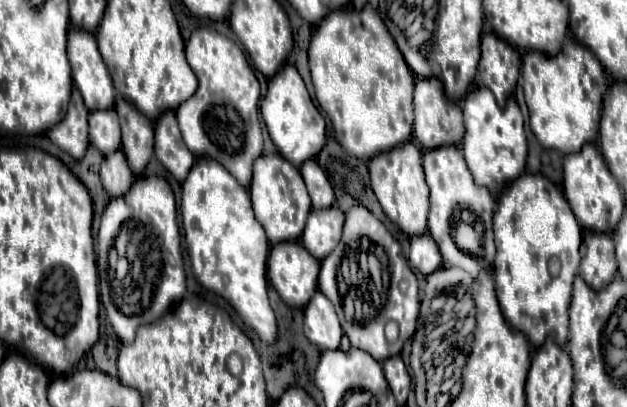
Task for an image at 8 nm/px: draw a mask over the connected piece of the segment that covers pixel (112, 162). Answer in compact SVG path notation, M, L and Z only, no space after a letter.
M122 150L112 152L104 158L100 168L100 180L110 198L126 196L126 192L130 190L130 184L134 182L134 174L130 172Z

